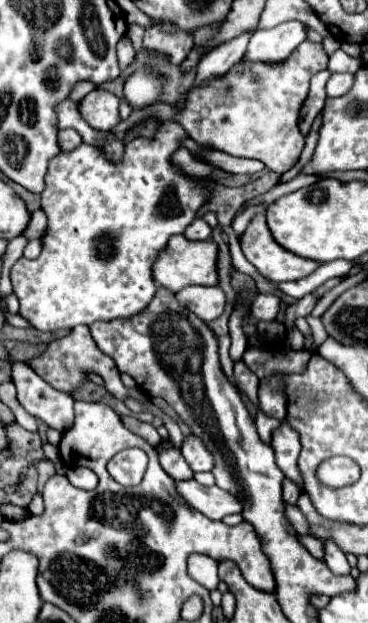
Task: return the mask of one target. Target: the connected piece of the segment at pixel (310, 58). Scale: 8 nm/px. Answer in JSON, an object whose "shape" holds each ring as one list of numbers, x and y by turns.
{"shape":[[304,41,290,55,286,65,268,63,248,63,240,60,226,77,212,80,204,87,188,92,186,109,176,111,174,105,158,103,144,111,134,111,126,121,114,127,114,135,124,139,126,131,146,115,156,115,160,121,166,117,178,117,182,127,198,145,210,145,224,153,248,159,260,159,270,171,282,175,292,169,304,149,304,135,298,129,300,107,308,97,308,87,312,75,324,71,328,65,328,55,320,43]]}

